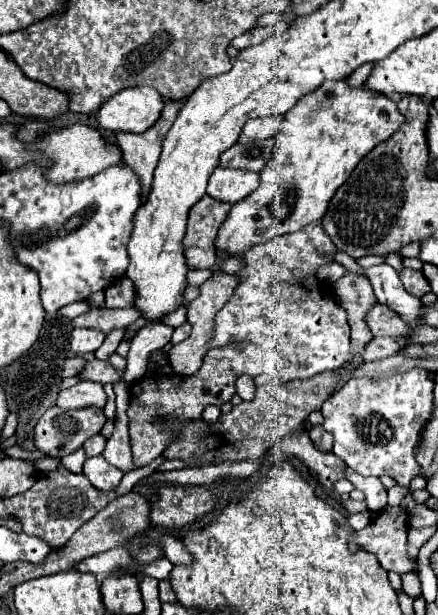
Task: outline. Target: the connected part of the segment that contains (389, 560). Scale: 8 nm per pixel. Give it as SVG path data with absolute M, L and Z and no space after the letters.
M392 507L378 513L368 527L356 531L356 535L350 537L350 545L352 549L362 547L374 553L386 571L396 571L402 575L416 571L416 563L412 563L406 553L406 533L408 513L400 507Z

